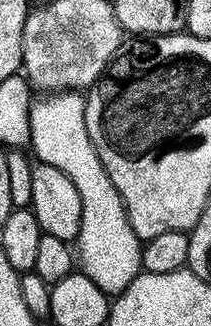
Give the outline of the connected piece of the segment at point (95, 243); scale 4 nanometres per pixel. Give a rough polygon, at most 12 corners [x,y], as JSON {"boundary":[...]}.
{"boundary":[[84,96],[31,105],[30,146],[81,193],[78,270],[124,291],[143,248],[85,129]]}

